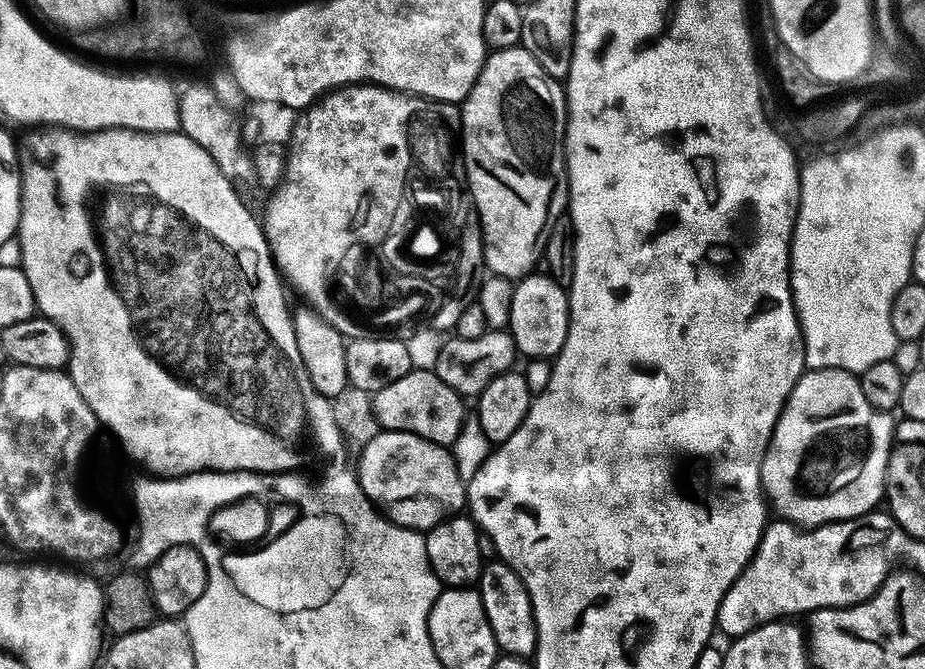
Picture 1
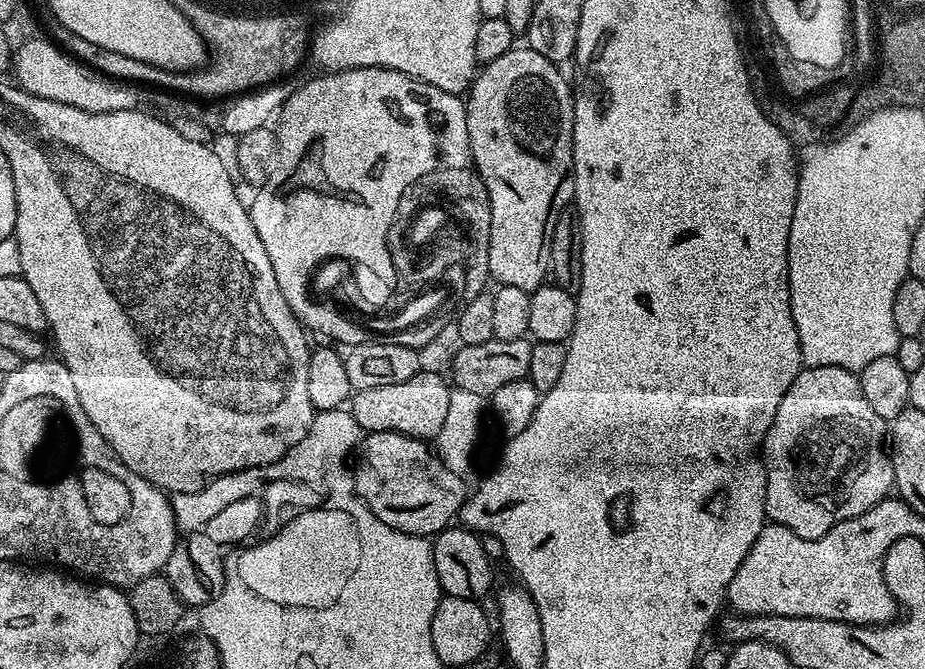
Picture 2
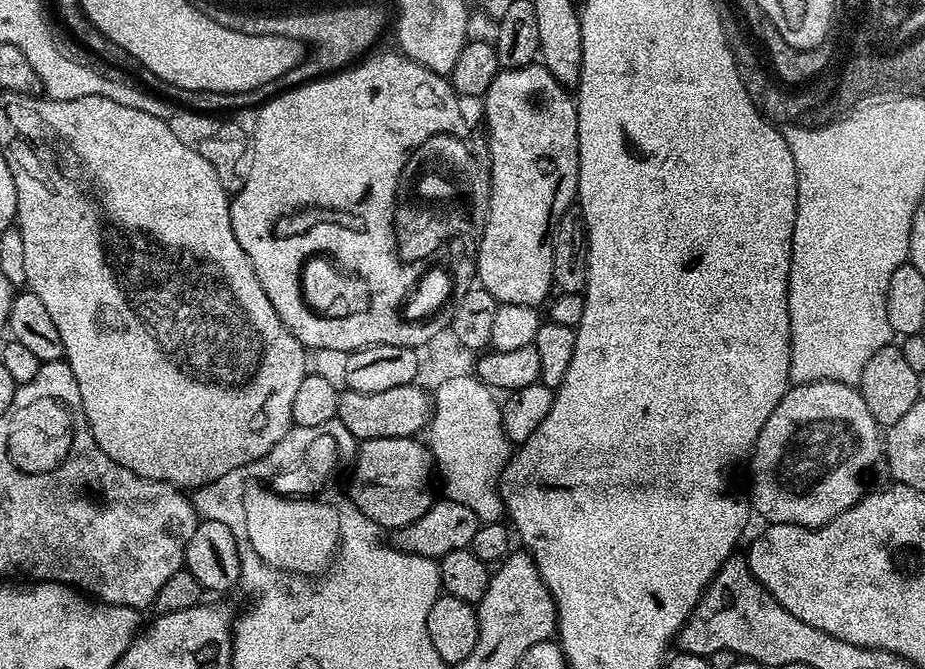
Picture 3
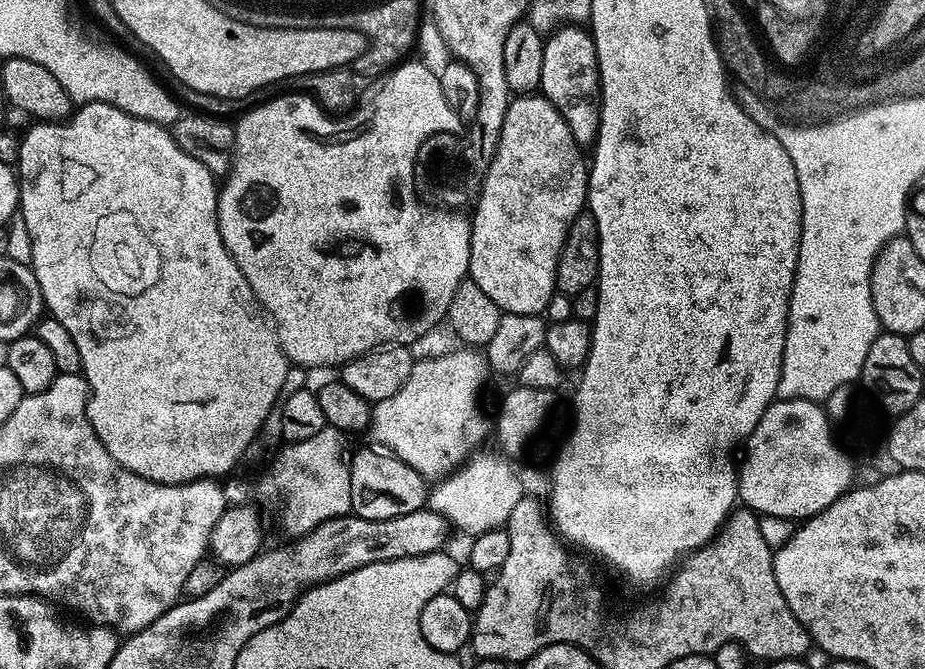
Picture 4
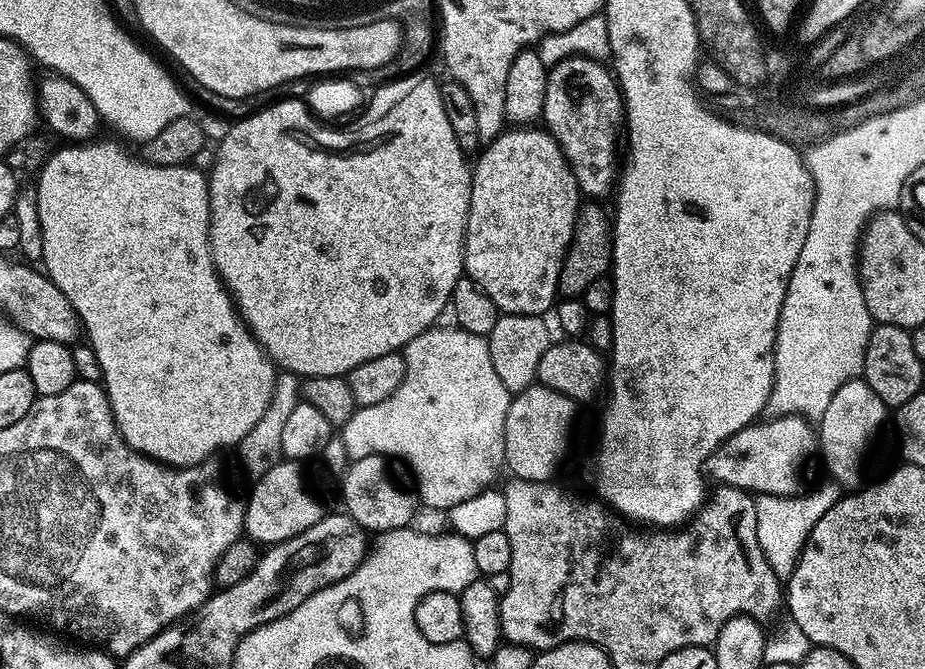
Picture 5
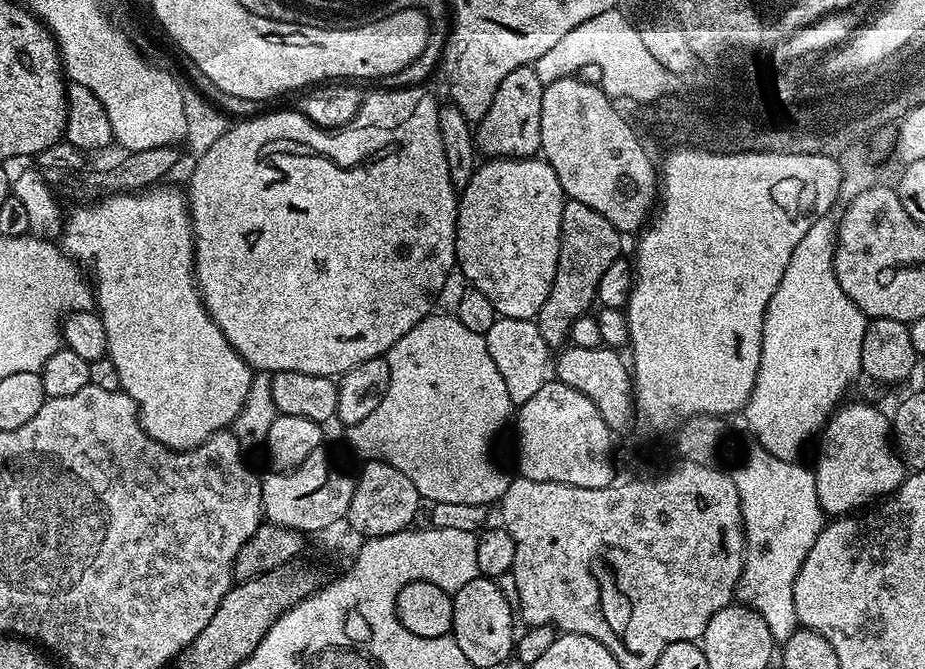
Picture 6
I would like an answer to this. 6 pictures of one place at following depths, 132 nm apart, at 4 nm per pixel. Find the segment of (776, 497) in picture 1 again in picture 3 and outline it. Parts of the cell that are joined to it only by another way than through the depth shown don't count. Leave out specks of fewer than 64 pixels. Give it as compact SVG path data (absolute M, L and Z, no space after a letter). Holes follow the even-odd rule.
M819 380L789 387L750 453L751 507L768 524L820 528L865 495L864 479L881 452L881 429L853 385Z

